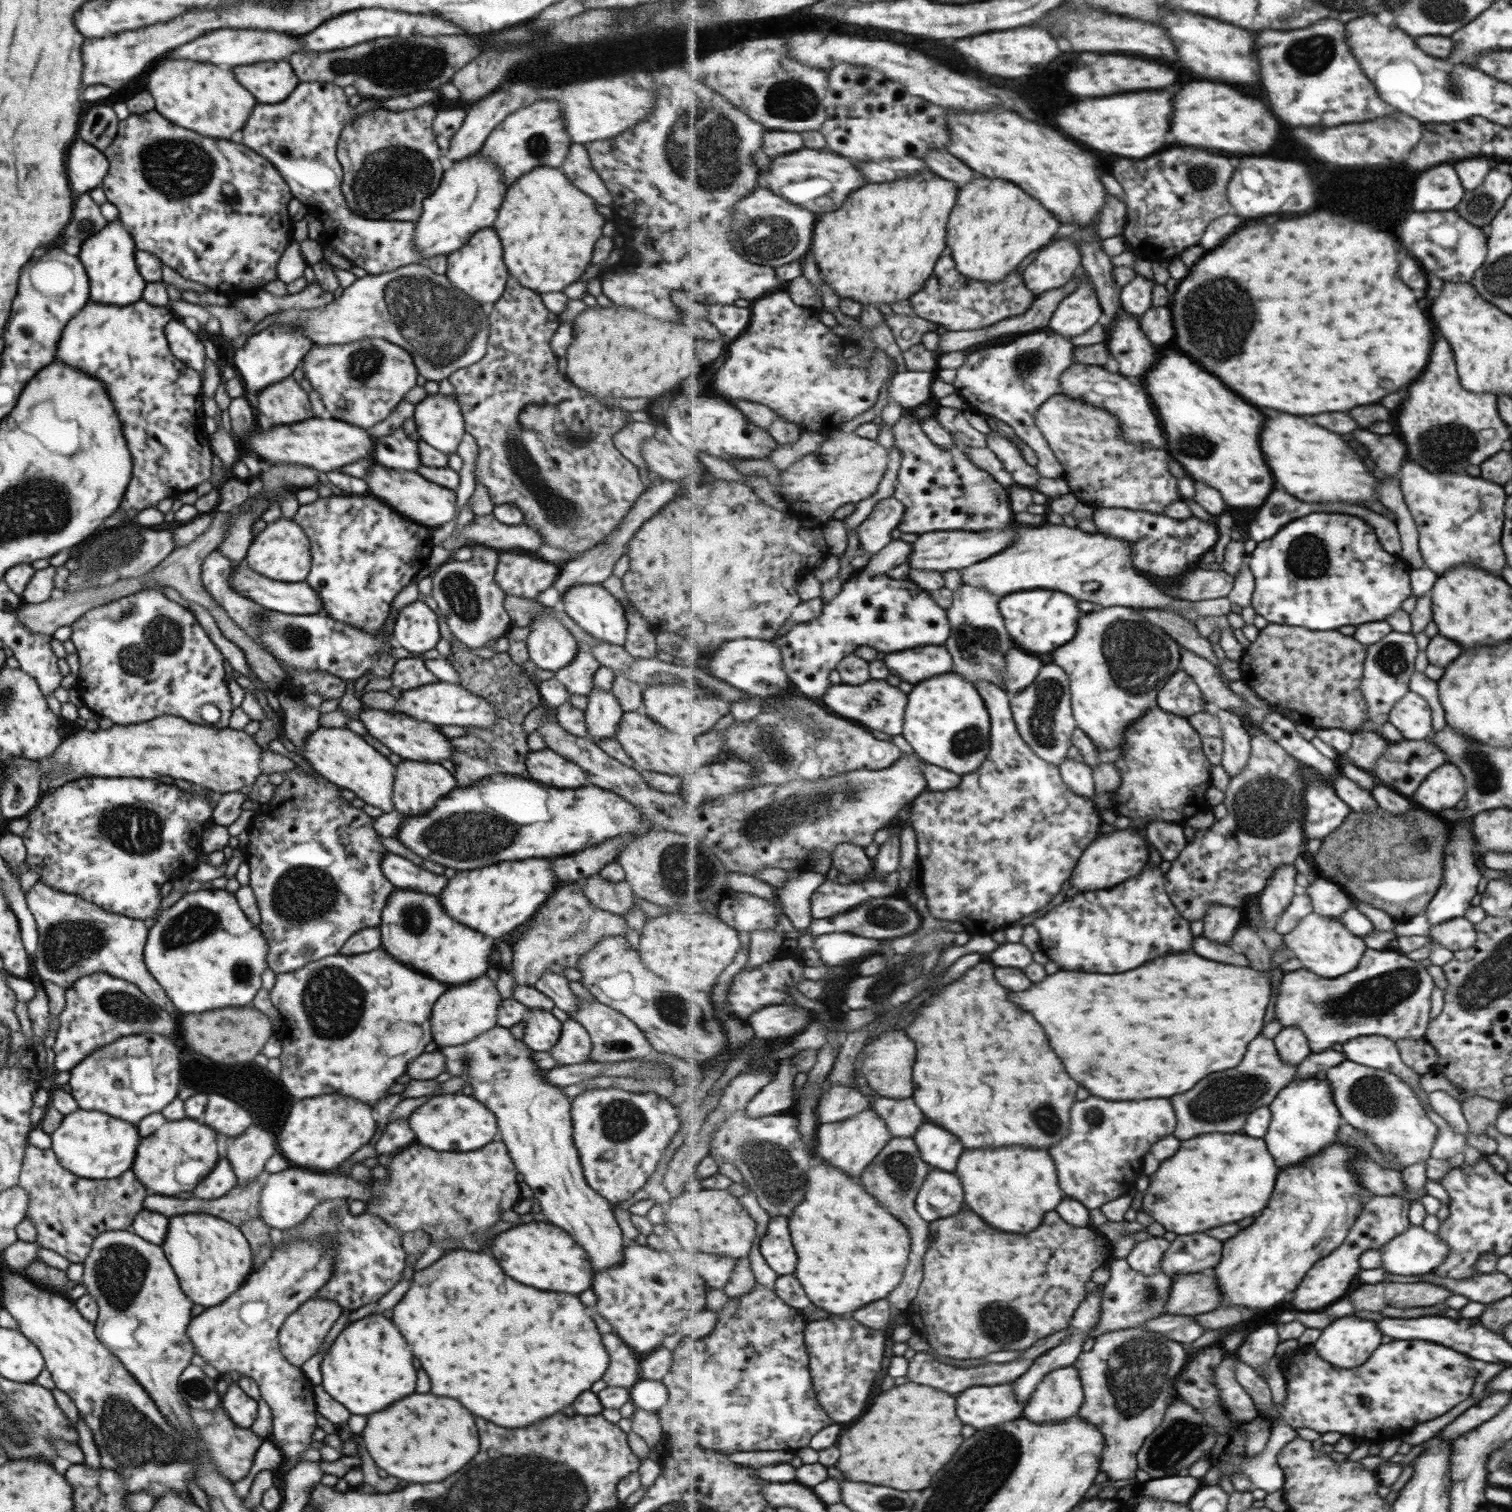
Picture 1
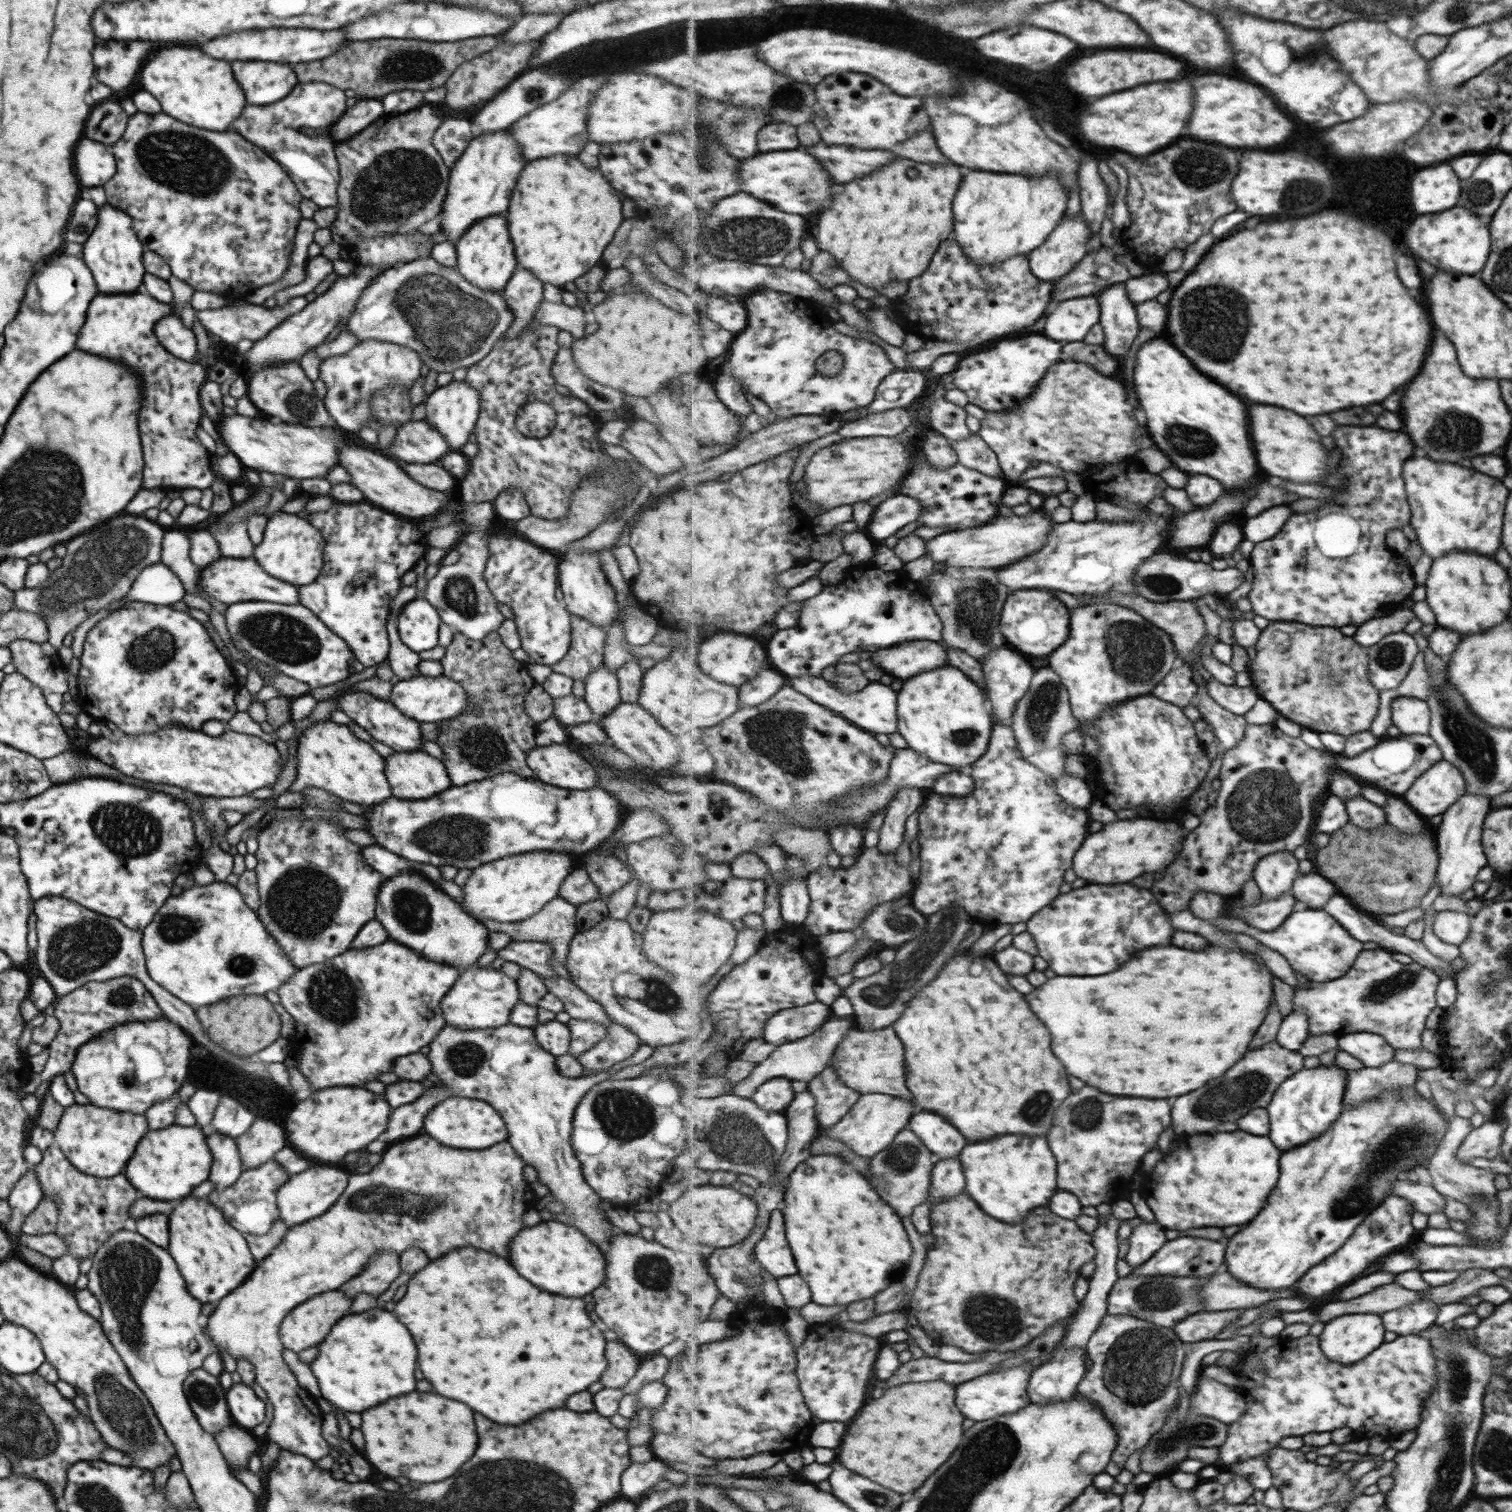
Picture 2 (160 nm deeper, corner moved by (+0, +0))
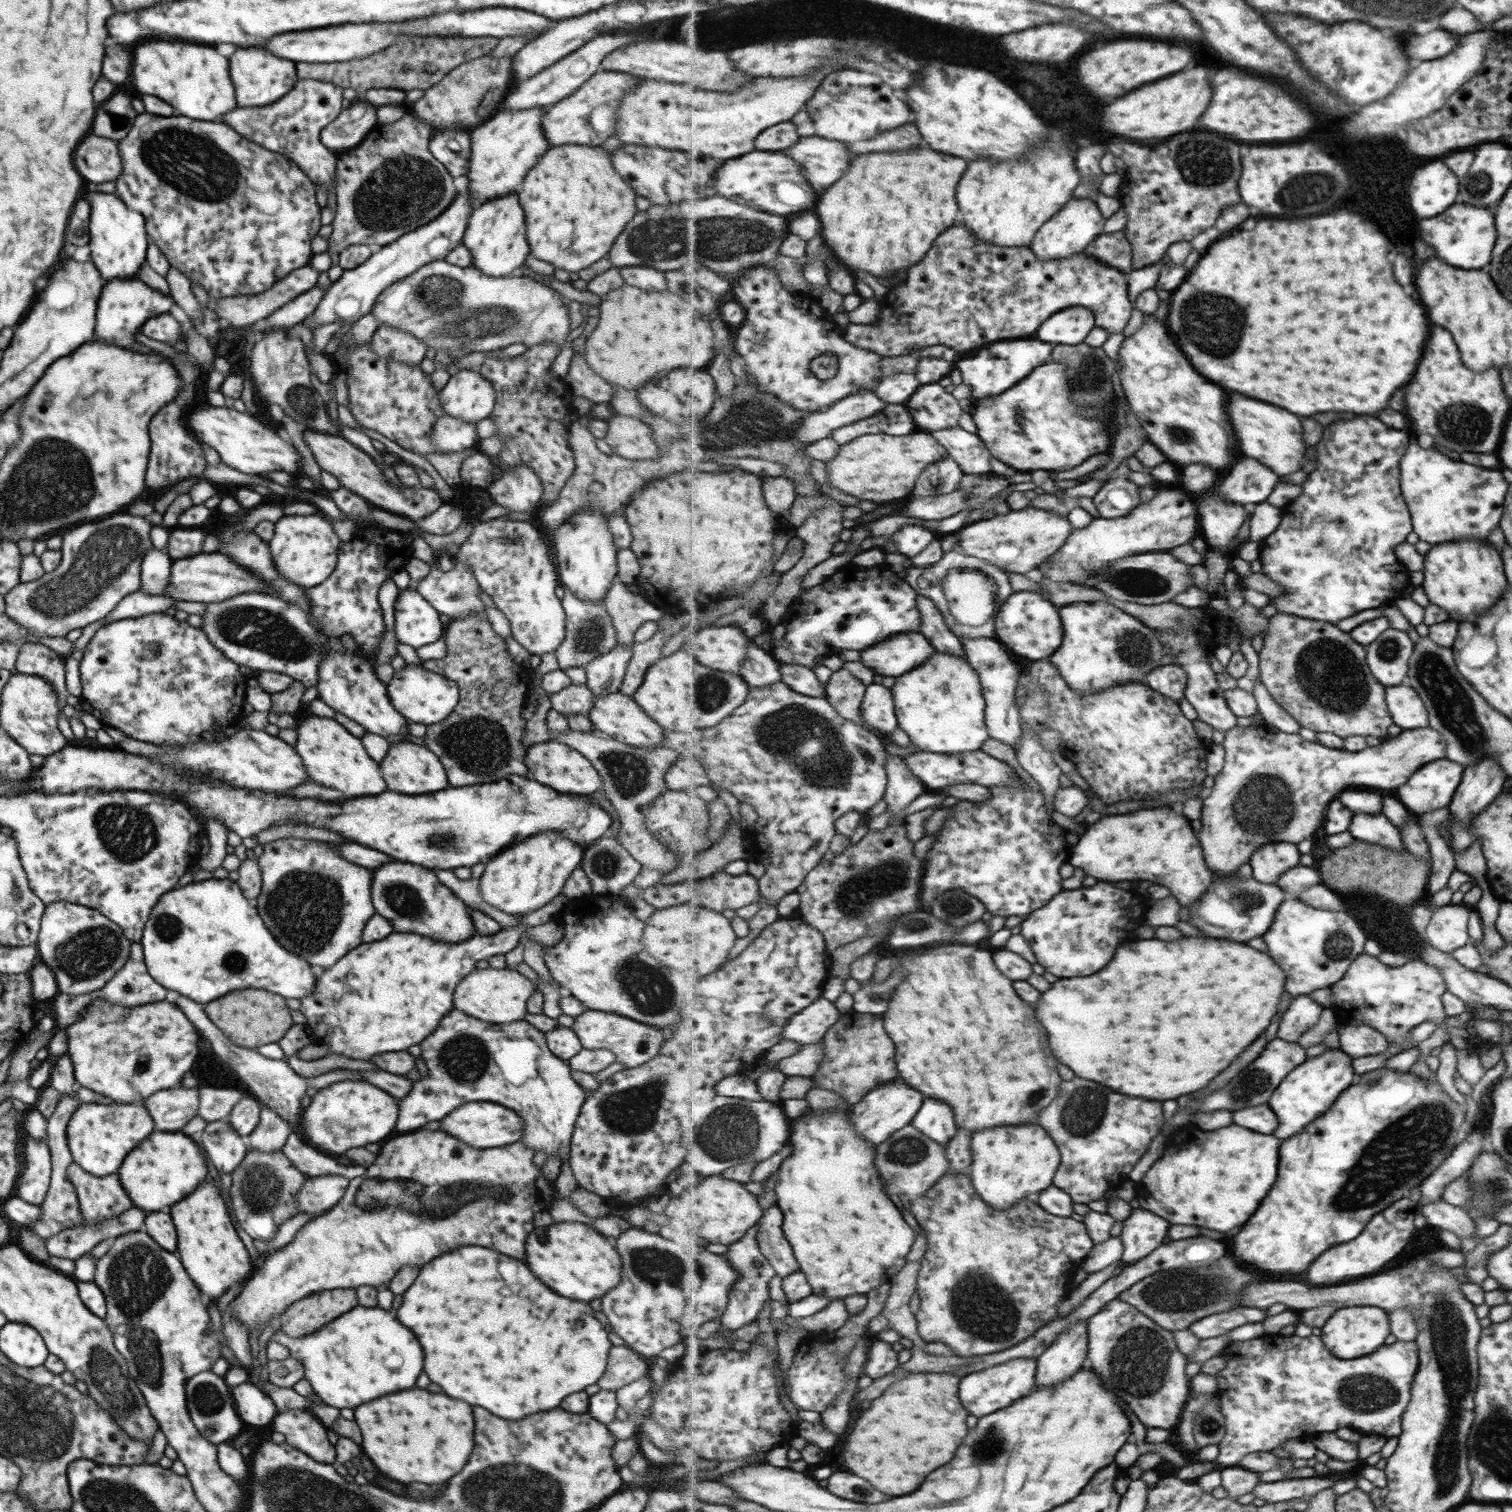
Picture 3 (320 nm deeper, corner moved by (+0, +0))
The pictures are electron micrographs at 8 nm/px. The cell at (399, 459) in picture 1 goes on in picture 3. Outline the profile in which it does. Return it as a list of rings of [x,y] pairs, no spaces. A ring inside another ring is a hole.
[[[445,415],[436,418],[430,439],[436,453],[449,454],[476,446],[479,438],[475,431],[475,423]]]

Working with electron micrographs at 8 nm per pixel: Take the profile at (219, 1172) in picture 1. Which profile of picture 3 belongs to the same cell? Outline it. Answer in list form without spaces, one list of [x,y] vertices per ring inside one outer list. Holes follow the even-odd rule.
[[[225,1119],[206,1123],[204,1130],[195,1138],[202,1143],[203,1149],[207,1152],[207,1158],[210,1160],[212,1166],[218,1172],[223,1172],[223,1174],[230,1174],[231,1171],[238,1168],[247,1151],[245,1139],[239,1137],[238,1133],[235,1133],[234,1129],[230,1128],[230,1124]]]

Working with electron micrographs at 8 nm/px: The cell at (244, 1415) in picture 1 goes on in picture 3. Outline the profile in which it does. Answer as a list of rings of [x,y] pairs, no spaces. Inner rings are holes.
[[[248,1381],[229,1389],[230,1395],[233,1396],[233,1408],[246,1428],[255,1430],[272,1422],[277,1409],[259,1387]]]

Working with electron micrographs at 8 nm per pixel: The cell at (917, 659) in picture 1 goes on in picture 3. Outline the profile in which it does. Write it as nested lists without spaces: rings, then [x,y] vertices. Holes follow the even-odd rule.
[[[907,632],[890,638],[861,653],[860,662],[882,677],[903,676],[925,662],[936,650],[922,632]]]

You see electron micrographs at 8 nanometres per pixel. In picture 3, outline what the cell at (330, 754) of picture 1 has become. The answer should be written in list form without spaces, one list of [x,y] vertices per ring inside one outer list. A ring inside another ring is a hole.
[[[310,715],[304,719],[298,719],[295,726],[296,741],[295,752],[303,760],[303,766],[307,768],[309,780],[317,782],[327,788],[341,790],[347,796],[367,796],[367,794],[379,794],[385,790],[383,778],[379,778],[377,764],[365,754],[361,742],[351,736],[341,724],[329,718]]]

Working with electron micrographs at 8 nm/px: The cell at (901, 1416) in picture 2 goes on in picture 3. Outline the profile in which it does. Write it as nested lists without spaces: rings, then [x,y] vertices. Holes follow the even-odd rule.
[[[943,1372],[943,1374],[911,1374],[909,1378],[895,1382],[893,1388],[889,1388],[881,1398],[873,1400],[873,1406],[867,1412],[863,1412],[861,1418],[855,1422],[855,1428],[849,1434],[843,1452],[849,1470],[869,1480],[877,1490],[885,1494],[905,1496],[915,1492],[933,1470],[941,1468],[943,1464],[949,1464],[955,1458],[957,1448],[969,1434],[967,1426],[969,1410],[959,1400],[961,1379],[959,1376]]]

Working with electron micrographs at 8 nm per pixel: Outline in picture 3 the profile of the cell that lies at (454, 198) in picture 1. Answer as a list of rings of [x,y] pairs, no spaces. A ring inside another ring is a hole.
[[[547,107],[496,111],[489,119],[469,130],[470,155],[467,166],[467,194],[472,209],[487,200],[515,193],[527,172],[548,149],[541,119]]]

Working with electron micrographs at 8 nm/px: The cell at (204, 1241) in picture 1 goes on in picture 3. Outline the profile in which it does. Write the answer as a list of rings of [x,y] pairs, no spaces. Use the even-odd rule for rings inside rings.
[[[211,1182],[199,1184],[195,1192],[171,1206],[171,1220],[177,1230],[177,1254],[195,1286],[209,1298],[219,1298],[230,1286],[253,1271],[251,1258],[229,1222],[225,1204]]]

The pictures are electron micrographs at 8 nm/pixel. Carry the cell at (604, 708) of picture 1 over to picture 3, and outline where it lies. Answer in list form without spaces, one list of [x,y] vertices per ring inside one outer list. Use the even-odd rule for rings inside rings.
[[[633,644],[617,645],[583,667],[586,675],[585,686],[594,698],[619,690],[627,662],[632,656]]]

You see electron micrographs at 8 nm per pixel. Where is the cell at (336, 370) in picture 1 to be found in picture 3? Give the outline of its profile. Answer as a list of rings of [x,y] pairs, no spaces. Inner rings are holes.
[[[378,326],[370,338],[371,350],[380,358],[417,365],[425,356],[426,346],[398,328]]]

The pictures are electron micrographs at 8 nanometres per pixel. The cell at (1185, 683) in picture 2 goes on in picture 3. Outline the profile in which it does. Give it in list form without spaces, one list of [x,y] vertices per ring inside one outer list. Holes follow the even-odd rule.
[[[1172,664],[1161,666],[1153,671],[1147,680],[1147,685],[1165,696],[1180,701],[1186,698],[1189,676],[1180,665]]]

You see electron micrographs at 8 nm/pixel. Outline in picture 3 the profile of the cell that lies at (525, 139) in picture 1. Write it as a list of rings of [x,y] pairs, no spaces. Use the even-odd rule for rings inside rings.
[[[601,72],[590,76],[573,94],[547,107],[541,126],[548,146],[600,145],[609,136],[614,136],[616,106],[619,106],[622,96],[639,83],[639,78],[619,72]]]

